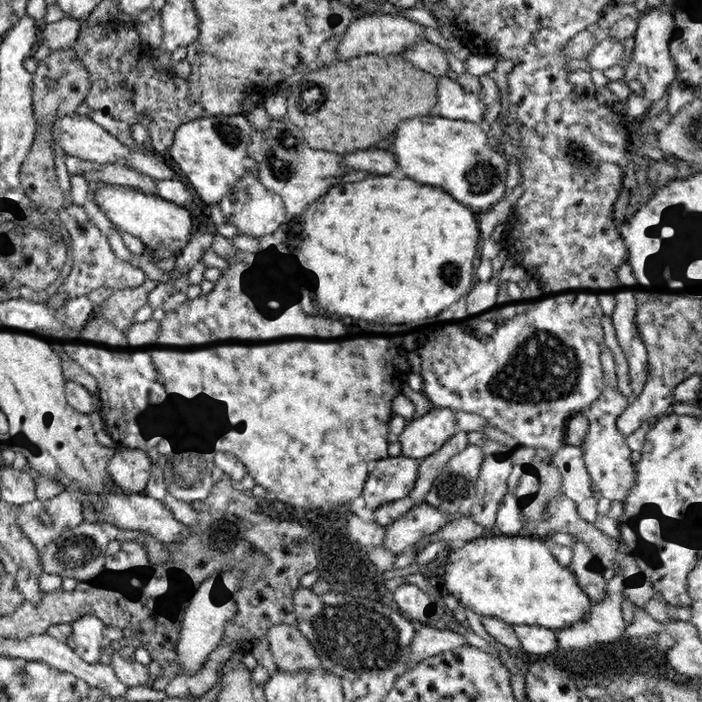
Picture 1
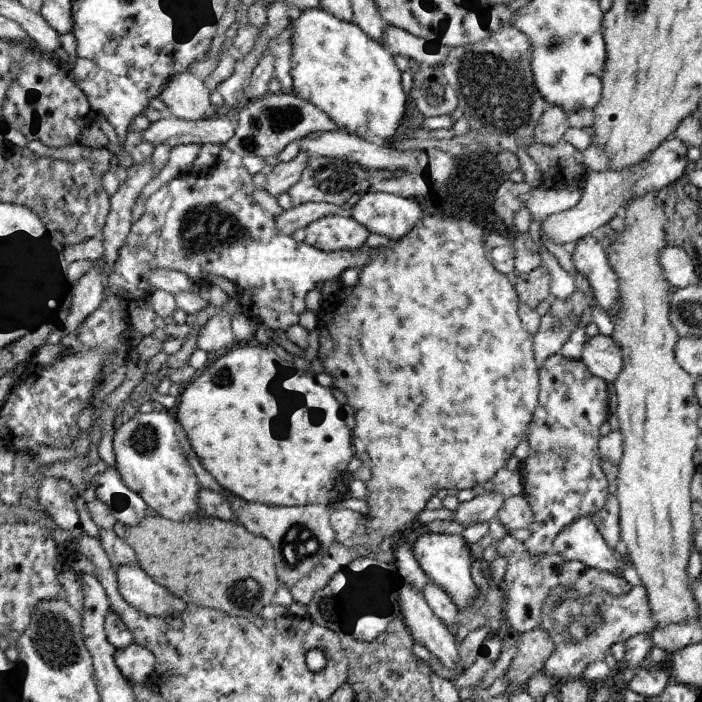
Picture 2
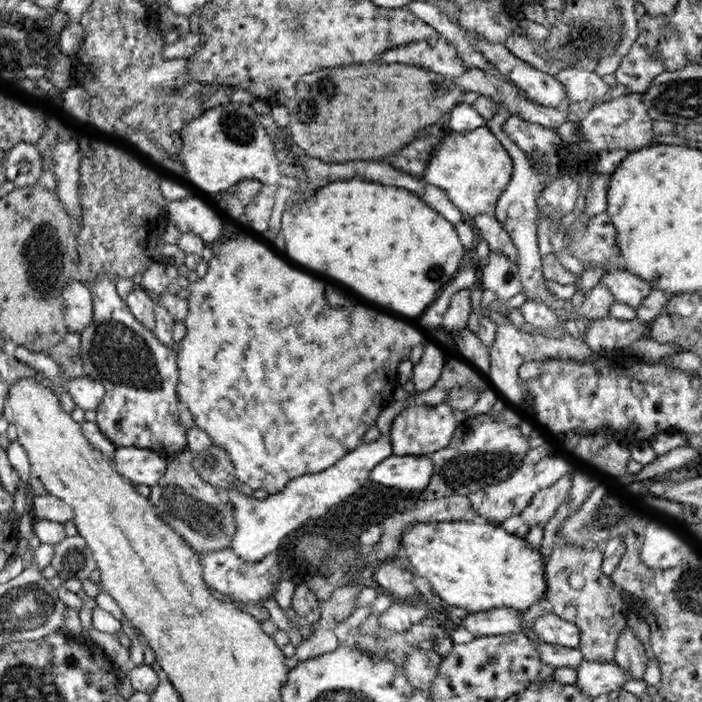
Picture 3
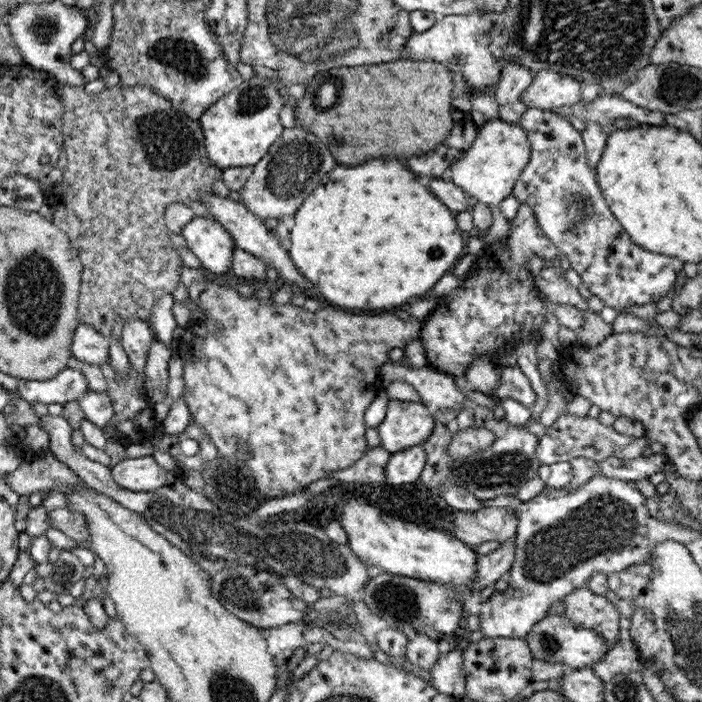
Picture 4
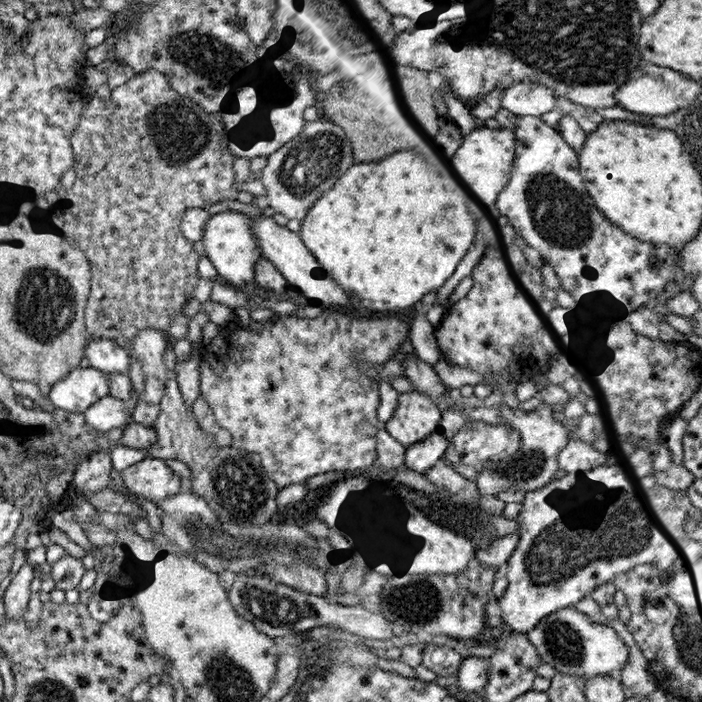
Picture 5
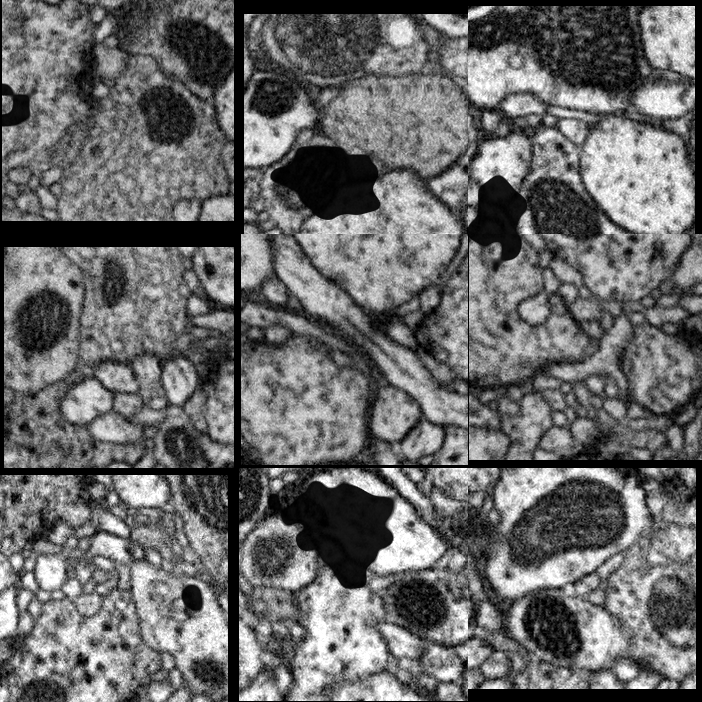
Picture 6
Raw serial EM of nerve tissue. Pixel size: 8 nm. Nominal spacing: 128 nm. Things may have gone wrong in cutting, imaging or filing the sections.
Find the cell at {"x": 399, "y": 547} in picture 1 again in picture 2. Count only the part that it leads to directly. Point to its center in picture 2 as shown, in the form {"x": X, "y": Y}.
{"x": 347, "y": 145}

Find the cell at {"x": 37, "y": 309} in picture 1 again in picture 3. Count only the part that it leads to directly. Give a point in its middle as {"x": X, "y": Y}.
{"x": 77, "y": 306}

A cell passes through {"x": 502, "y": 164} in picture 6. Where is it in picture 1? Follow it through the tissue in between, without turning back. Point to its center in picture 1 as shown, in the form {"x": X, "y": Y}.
{"x": 453, "y": 154}

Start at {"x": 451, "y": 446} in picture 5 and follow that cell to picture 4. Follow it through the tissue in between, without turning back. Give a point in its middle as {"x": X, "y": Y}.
{"x": 466, "y": 443}

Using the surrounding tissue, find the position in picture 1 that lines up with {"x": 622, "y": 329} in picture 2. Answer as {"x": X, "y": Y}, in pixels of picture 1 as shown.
{"x": 130, "y": 500}

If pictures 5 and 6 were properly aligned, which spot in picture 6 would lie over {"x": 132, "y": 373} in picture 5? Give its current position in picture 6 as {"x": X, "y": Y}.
{"x": 125, "y": 384}

